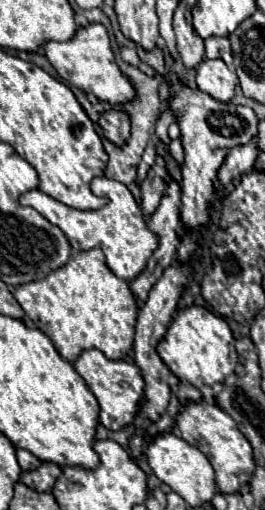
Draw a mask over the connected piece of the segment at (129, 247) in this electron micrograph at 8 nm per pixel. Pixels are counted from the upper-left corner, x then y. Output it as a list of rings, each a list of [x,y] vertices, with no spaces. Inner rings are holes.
[[[97,177],[97,179],[93,179],[91,189],[95,195],[107,197],[109,203],[97,211],[79,211],[79,209],[73,209],[73,207],[67,207],[67,205],[55,201],[53,197],[49,197],[47,193],[43,193],[39,189],[23,193],[19,197],[19,201],[23,205],[37,209],[45,219],[49,219],[53,225],[57,225],[67,235],[67,239],[75,251],[87,251],[87,249],[99,247],[105,253],[109,269],[119,279],[131,281],[147,267],[147,259],[159,247],[159,237],[153,231],[149,231],[139,203],[135,201],[131,191],[123,183],[119,183],[115,179],[107,179],[107,177]]]

